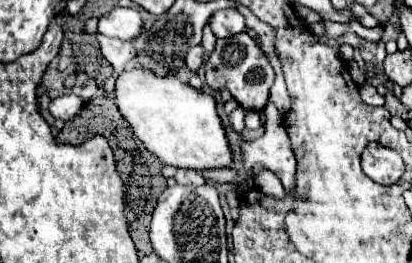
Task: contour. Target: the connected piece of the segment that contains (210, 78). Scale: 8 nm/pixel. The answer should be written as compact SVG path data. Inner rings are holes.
M247 31L237 33L235 37L217 39L217 47L205 63L207 85L213 91L219 91L221 87L225 87L241 107L253 109L253 111L261 111L267 105L269 89L273 85L273 77L275 77L275 73L273 73L269 59L255 45L255 41L247 35Z

